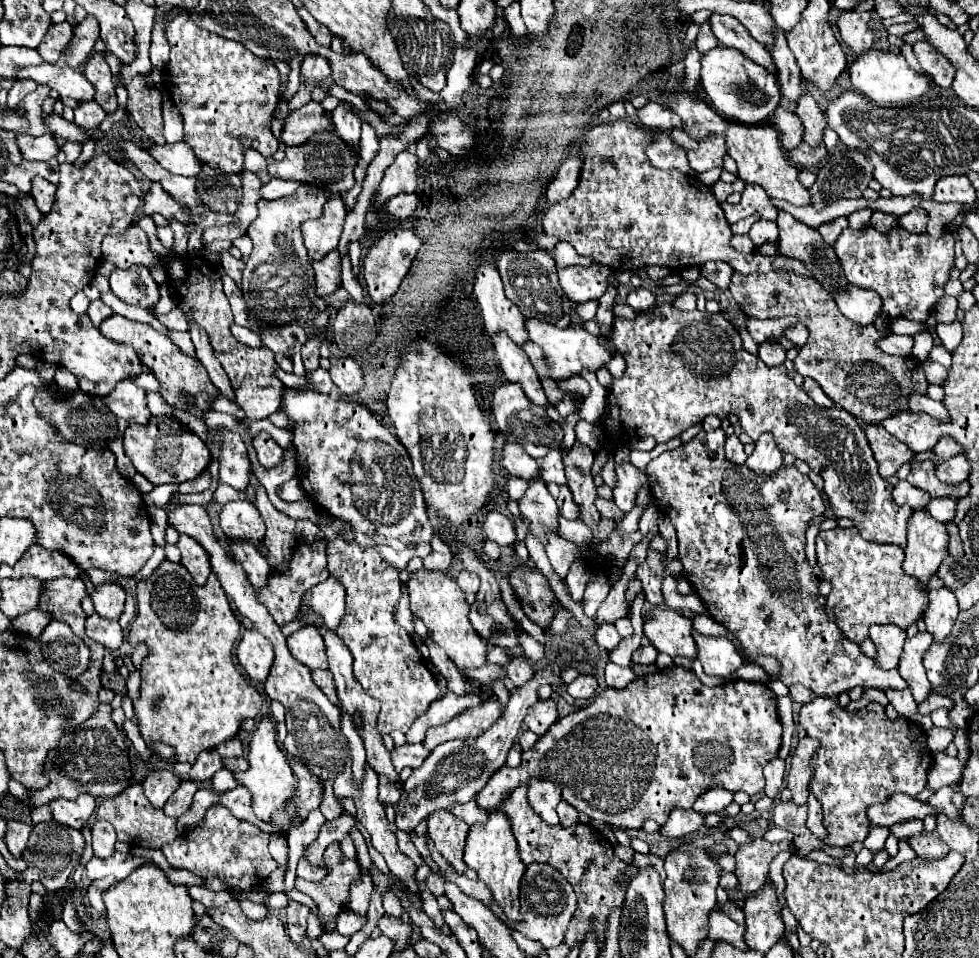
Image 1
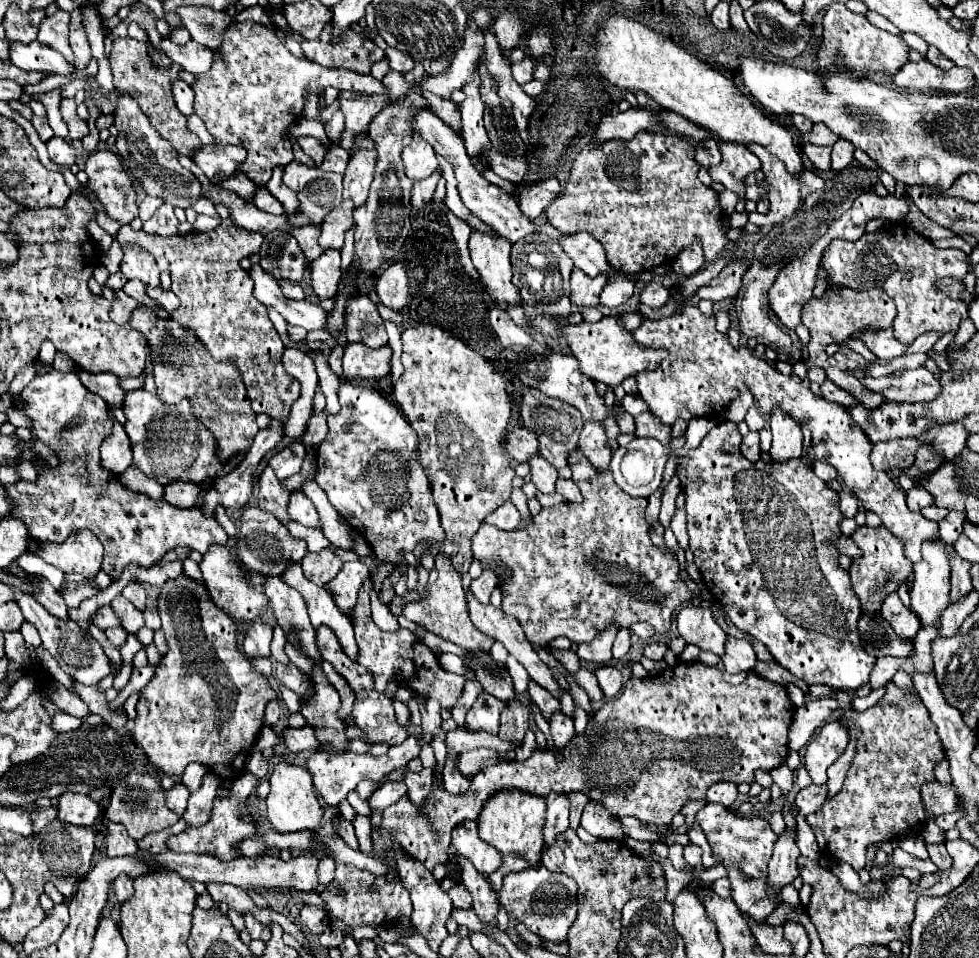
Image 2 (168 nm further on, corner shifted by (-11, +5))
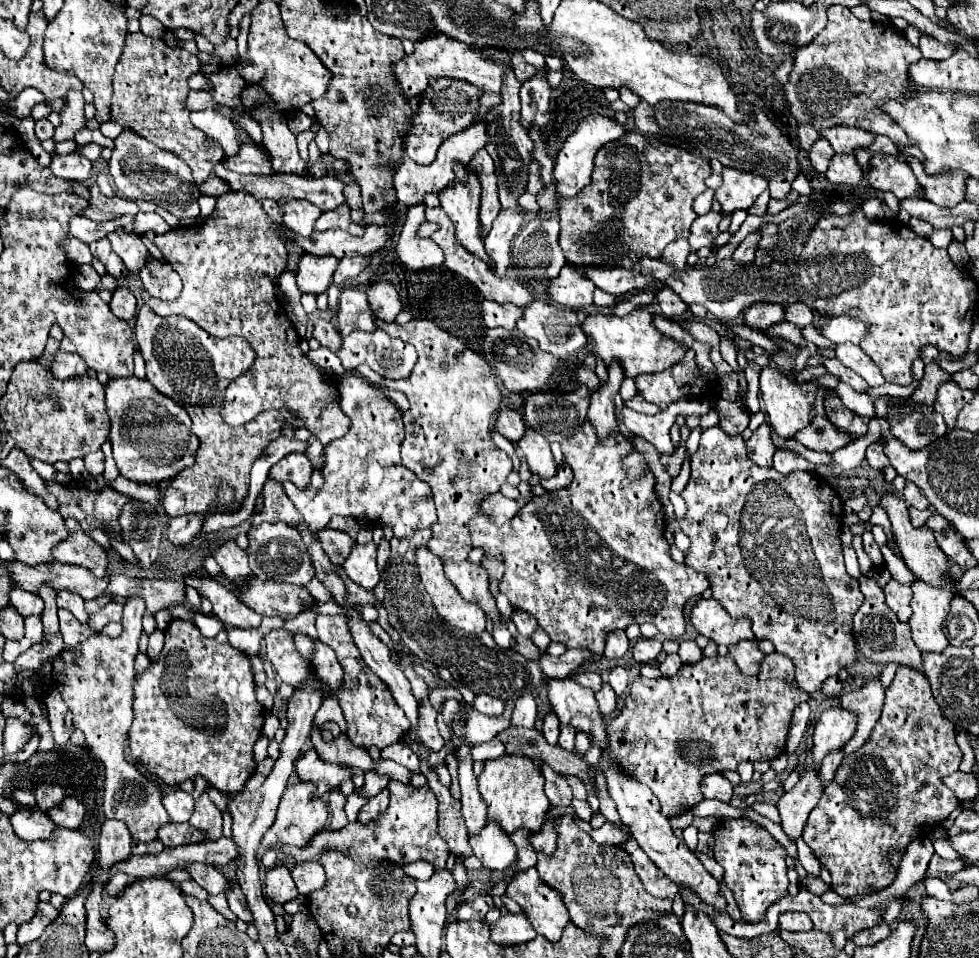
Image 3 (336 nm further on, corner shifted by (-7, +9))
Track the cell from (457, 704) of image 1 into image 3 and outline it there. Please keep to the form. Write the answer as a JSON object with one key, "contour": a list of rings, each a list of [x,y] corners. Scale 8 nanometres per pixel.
{"contour":[[[309,749],[303,753],[303,757],[297,759],[297,775],[301,781],[313,781],[317,787],[317,795],[325,795],[339,787],[339,783],[353,777],[351,769],[341,763],[329,763],[323,761],[315,749]]]}

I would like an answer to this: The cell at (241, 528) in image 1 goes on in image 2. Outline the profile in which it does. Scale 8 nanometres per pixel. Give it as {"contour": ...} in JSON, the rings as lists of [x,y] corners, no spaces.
{"contour":[[[245,507],[241,513],[241,535],[237,537],[237,557],[255,573],[263,577],[281,577],[289,561],[301,561],[307,553],[307,543],[295,539],[285,525],[273,517],[273,513],[261,511],[259,507]]]}

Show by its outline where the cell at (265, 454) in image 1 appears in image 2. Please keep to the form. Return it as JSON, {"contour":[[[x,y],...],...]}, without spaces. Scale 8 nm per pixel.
{"contour":[[[293,441],[289,447],[285,447],[283,451],[275,453],[271,459],[269,459],[269,467],[275,471],[277,479],[283,481],[295,473],[301,471],[301,465],[303,465],[303,459],[305,459],[305,447],[301,441]]]}

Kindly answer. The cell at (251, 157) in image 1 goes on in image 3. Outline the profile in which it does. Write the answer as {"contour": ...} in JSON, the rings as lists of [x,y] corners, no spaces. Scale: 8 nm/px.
{"contour":[[[279,199],[279,207],[283,211],[283,223],[289,225],[289,229],[297,229],[303,237],[309,237],[321,215],[321,209],[305,199]]]}

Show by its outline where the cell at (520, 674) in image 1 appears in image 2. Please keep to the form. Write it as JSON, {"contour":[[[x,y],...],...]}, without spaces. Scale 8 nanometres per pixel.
{"contour":[[[535,681],[529,683],[529,697],[531,697],[531,701],[535,703],[535,707],[539,707],[541,715],[545,717],[545,721],[549,721],[549,717],[551,717],[553,711],[559,711],[559,709],[561,709],[559,701],[557,701],[547,689],[539,687]]]}

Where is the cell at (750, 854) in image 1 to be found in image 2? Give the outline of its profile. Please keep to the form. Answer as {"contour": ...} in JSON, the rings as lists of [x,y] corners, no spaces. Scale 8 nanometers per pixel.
{"contour":[[[707,803],[695,815],[695,821],[707,835],[713,857],[727,869],[727,877],[731,881],[731,897],[737,907],[747,917],[763,923],[779,905],[779,897],[771,897],[767,893],[767,863],[773,855],[777,835],[771,831],[769,823],[763,817],[739,817],[717,803]]]}

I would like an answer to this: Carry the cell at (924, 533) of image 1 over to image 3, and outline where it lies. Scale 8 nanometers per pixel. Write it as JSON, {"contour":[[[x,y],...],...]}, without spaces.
{"contour":[[[915,579],[911,589],[913,589],[913,599],[911,599],[913,615],[909,619],[909,625],[913,631],[913,641],[921,651],[939,653],[949,643],[941,625],[949,613],[949,603],[955,595],[953,585],[949,579],[937,587],[921,579]]]}

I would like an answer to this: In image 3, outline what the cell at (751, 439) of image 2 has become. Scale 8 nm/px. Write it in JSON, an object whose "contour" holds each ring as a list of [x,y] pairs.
{"contour":[[[763,423],[753,435],[745,441],[749,459],[761,467],[771,467],[773,465],[773,455],[775,455],[775,445],[771,441],[771,429],[767,423]]]}

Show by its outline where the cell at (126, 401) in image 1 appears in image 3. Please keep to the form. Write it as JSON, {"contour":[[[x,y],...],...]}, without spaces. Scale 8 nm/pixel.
{"contour":[[[65,351],[55,353],[53,367],[51,367],[51,373],[55,379],[59,381],[79,379],[79,377],[85,377],[87,371],[89,371],[87,363],[77,353],[65,353]]]}

